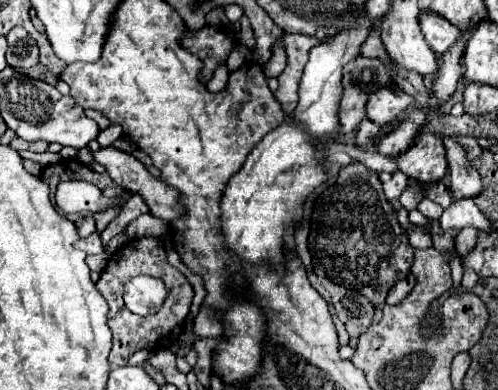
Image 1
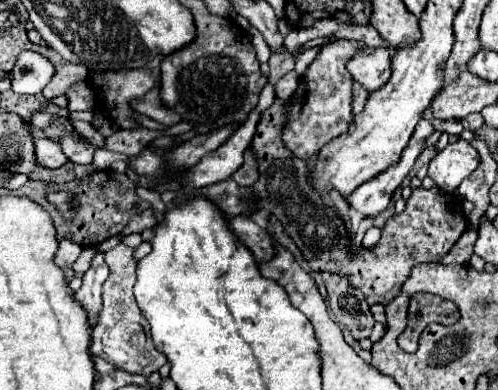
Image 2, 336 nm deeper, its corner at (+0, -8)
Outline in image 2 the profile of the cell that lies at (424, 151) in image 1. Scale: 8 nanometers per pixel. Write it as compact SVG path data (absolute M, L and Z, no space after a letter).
M458 140L448 144L438 156L430 160L428 176L446 192L454 192L464 178L468 178L480 164L478 150L466 142Z

